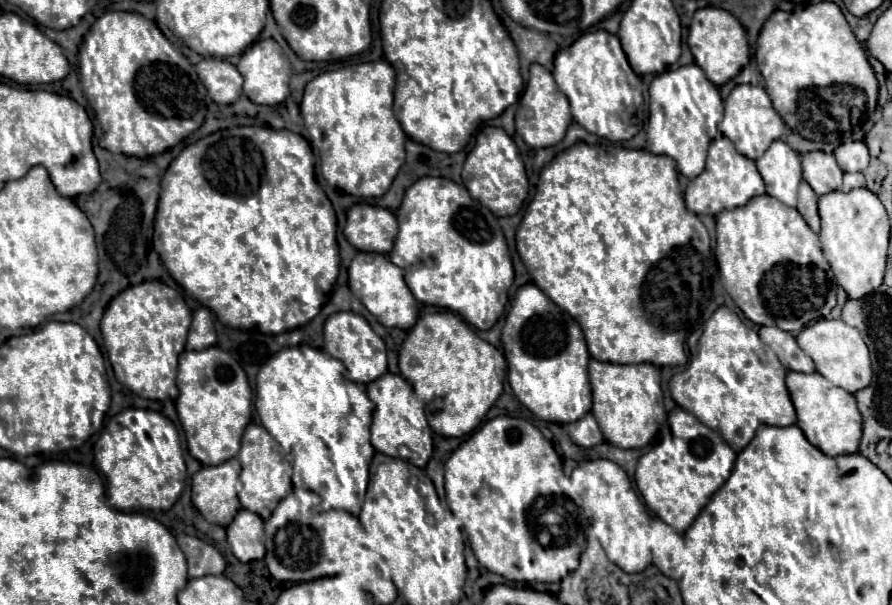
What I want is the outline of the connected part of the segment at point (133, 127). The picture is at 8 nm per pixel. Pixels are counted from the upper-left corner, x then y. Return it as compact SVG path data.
M107 12L97 18L79 48L79 82L103 128L101 146L111 152L137 158L161 154L193 134L205 120L207 90L197 78L195 66L173 48L155 22L137 12Z

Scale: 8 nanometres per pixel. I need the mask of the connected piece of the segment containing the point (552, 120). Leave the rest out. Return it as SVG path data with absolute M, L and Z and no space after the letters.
M533 64L527 88L522 93L515 114L516 133L531 146L531 148L547 148L565 138L567 126L571 124L569 100L553 82L553 74L543 66Z

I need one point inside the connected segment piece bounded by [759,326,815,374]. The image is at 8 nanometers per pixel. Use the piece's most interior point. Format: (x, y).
(782, 343)

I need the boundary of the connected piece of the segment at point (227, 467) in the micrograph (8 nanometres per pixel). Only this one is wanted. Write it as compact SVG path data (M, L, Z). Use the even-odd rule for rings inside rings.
M231 458L217 466L203 466L191 478L193 504L207 522L227 526L241 508L237 498L237 480L241 464Z

